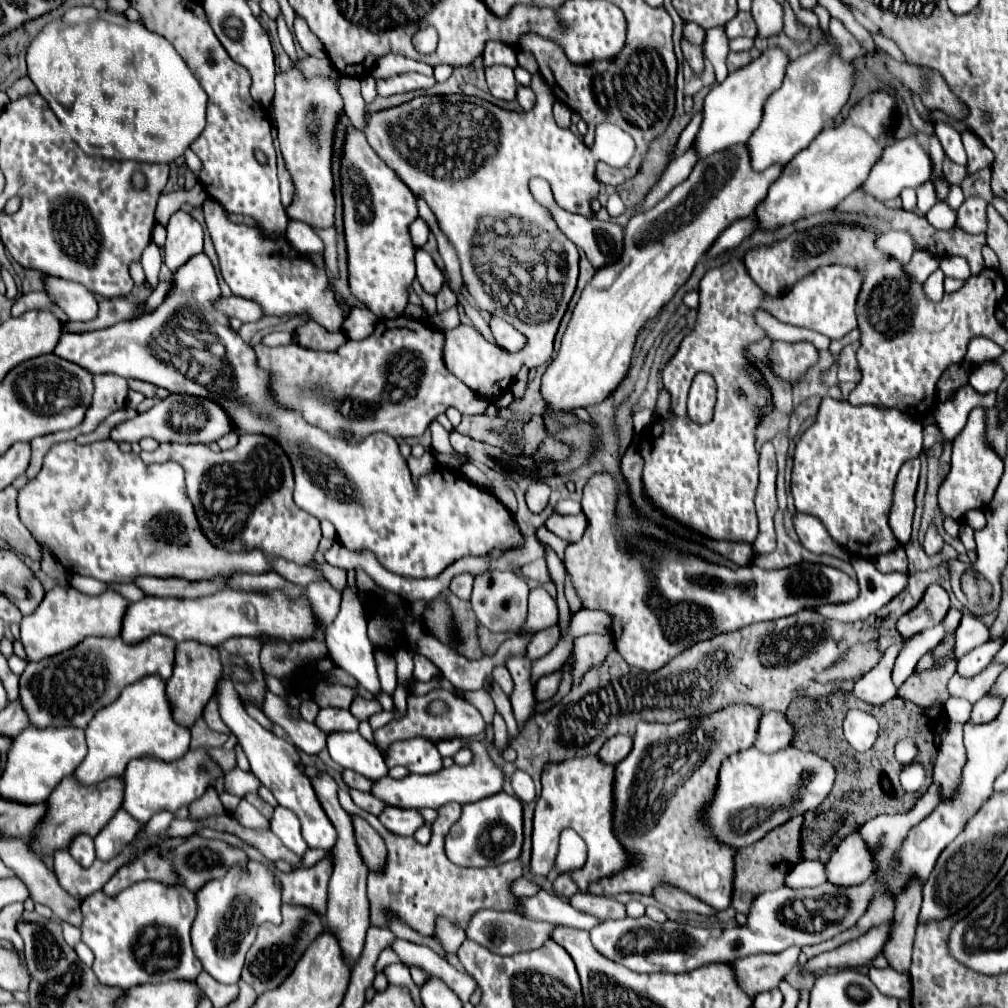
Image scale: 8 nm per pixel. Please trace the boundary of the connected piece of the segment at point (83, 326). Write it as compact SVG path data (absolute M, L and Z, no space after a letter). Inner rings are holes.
M114 298L114 300L100 300L100 312L94 320L90 322L68 321L62 324L65 332L82 332L88 330L99 330L114 326L122 320L134 318L138 312L138 304L136 302L128 302L126 298Z

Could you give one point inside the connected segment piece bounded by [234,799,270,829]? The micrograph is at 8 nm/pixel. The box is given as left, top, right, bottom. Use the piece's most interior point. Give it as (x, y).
(245, 813)

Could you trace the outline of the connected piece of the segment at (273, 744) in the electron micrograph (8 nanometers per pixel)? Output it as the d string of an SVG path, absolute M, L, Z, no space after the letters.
M228 678L220 680L220 686L216 688L216 698L218 698L218 706L220 706L220 716L228 724L232 734L236 734L242 750L246 752L246 756L250 760L254 776L274 794L274 798L278 800L280 806L292 810L298 816L304 842L310 848L330 850L336 842L336 830L334 830L332 822L328 820L326 812L322 810L322 806L316 798L316 792L312 788L312 782L304 774L304 764L300 760L298 748L292 742L278 738L276 734L264 730L254 718L250 718L244 710L244 704L242 704L238 692L234 690L234 684Z

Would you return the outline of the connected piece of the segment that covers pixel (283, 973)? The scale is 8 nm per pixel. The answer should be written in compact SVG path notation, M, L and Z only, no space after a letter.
M282 904L282 918L284 920L280 926L272 926L272 924L260 926L260 934L252 944L252 950L248 950L246 954L242 980L250 984L258 996L262 992L278 988L284 982L284 978L292 972L296 960L306 950L306 946L312 944L320 936L320 932L324 932L322 918L318 914L312 914L312 910L304 910L302 906Z

